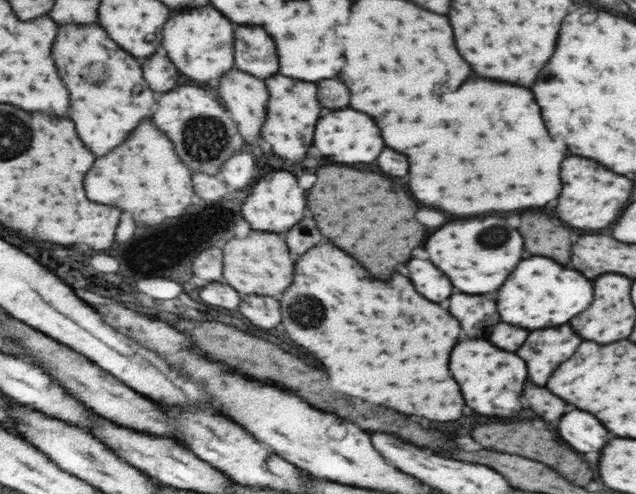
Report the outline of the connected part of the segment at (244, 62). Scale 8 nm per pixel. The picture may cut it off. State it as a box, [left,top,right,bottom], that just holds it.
[237,26,277,80]

